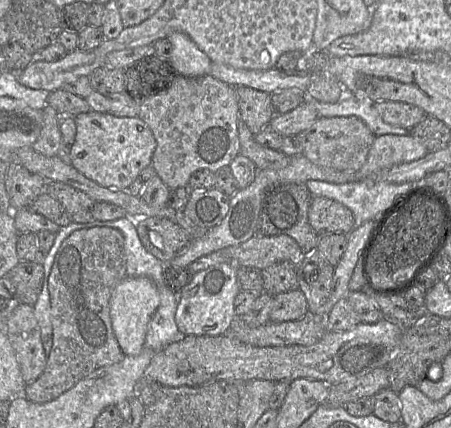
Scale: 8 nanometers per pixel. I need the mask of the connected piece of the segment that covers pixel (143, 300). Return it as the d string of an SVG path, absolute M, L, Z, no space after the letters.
M145 276L125 277L114 288L110 298L112 328L126 356L141 353L145 345L148 324L160 304L160 295L155 283Z

